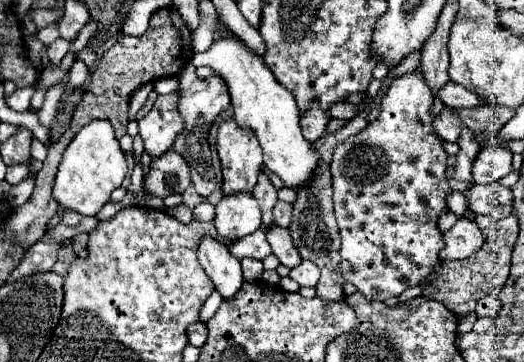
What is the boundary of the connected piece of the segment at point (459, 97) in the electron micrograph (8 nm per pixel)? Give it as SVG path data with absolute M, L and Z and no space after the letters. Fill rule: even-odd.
M450 80L450 84L446 84L444 88L440 88L438 98L440 98L446 106L450 106L450 108L462 108L462 106L472 108L472 106L484 104L484 100L480 100L474 92L462 88L460 84L456 84L456 82L452 82L452 80Z

